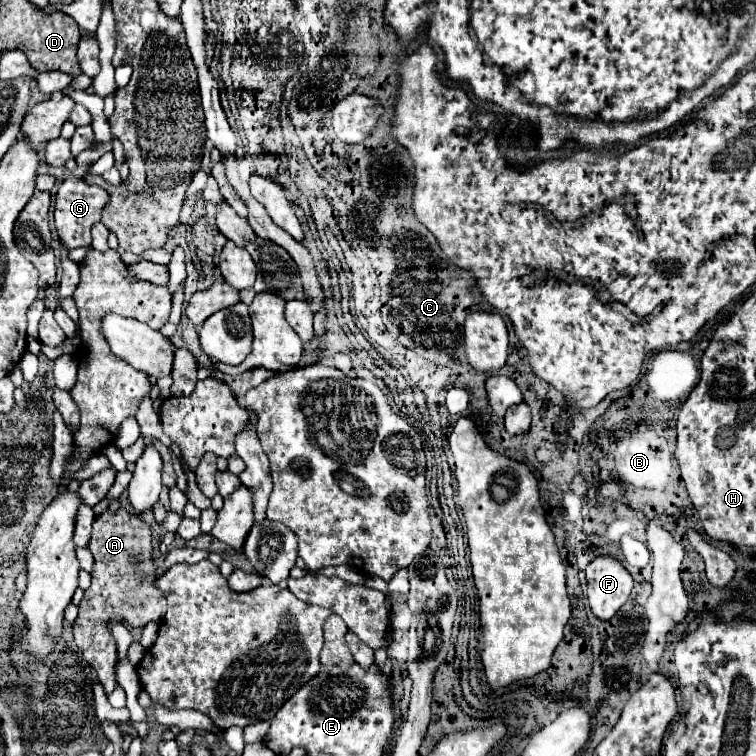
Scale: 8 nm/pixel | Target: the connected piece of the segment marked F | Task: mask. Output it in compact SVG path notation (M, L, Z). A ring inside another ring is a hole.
M608 555L596 557L586 567L588 603L600 621L610 621L628 601L632 591L632 575L624 565Z

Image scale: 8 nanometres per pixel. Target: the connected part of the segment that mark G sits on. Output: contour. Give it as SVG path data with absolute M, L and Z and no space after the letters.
M70 177L70 179L62 181L55 199L54 225L58 229L60 239L64 241L64 245L68 249L86 247L92 243L90 229L100 221L100 213L106 207L108 199L110 199L110 195L106 189L96 187L96 185L86 185L82 179Z

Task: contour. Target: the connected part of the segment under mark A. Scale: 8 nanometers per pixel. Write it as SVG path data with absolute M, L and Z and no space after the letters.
M122 507L116 515L98 515L88 549L94 555L94 567L90 573L92 585L84 591L80 613L72 625L74 641L78 643L78 651L82 653L84 661L94 667L100 683L112 691L116 687L116 643L108 633L106 623L110 619L124 621L124 615L128 615L128 619L138 619L140 627L150 621L160 621L166 611L166 599L152 583L156 579L156 567L152 559L152 531L138 515L126 513Z

